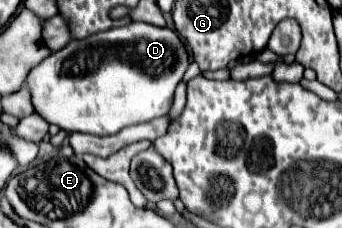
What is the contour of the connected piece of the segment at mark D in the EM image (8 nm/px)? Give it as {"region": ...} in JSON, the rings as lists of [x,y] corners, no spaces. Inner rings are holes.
{"region":[[[130,22],[108,32],[98,32],[84,40],[70,40],[62,50],[52,52],[36,64],[26,78],[32,106],[48,124],[56,124],[64,132],[86,132],[94,136],[110,136],[126,126],[150,122],[168,114],[174,88],[188,68],[188,52],[174,30],[158,28],[144,22]]]}

